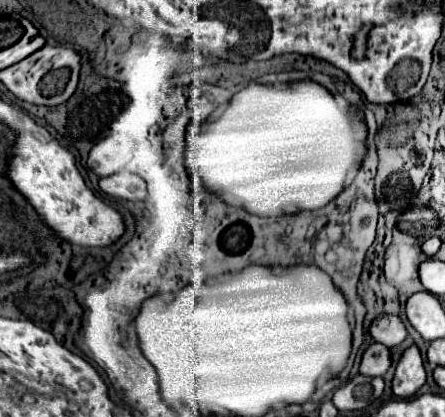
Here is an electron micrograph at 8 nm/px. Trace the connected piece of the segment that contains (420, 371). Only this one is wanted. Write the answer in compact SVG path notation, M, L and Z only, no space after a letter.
M410 345L398 359L394 379L392 379L392 391L398 397L410 397L424 383L426 383L426 371L422 365L420 351L416 345Z

